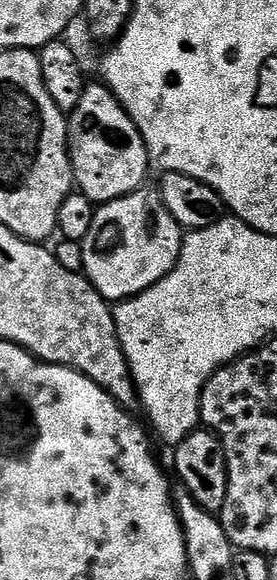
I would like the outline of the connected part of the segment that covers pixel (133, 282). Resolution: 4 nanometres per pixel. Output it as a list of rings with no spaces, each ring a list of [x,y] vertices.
[[[140,189],[121,197],[117,201],[102,204],[93,217],[93,225],[89,225],[89,233],[82,239],[83,270],[87,280],[95,286],[97,293],[108,301],[122,301],[140,295],[149,289],[161,277],[165,277],[175,268],[177,257],[183,248],[184,228],[165,209],[163,198],[158,190]]]

